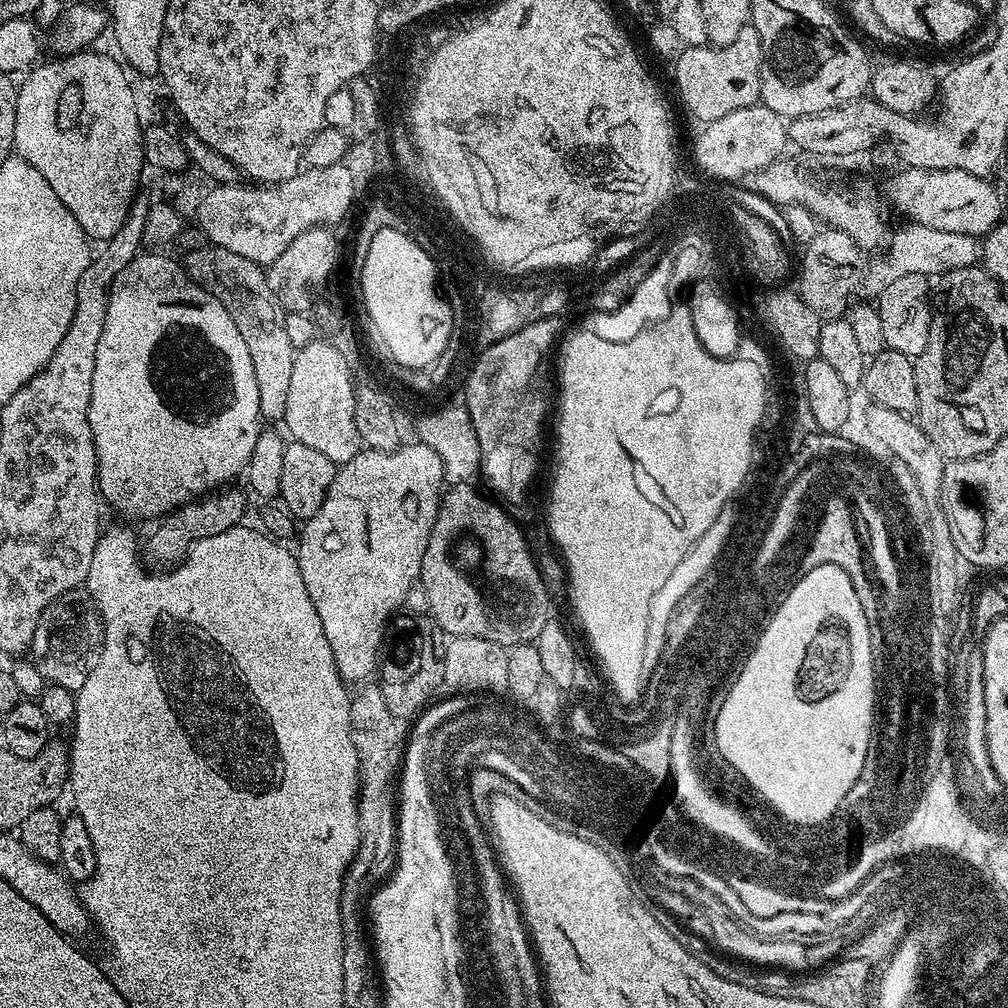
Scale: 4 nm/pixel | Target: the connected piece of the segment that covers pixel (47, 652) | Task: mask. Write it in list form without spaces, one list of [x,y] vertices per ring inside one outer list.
[[[83,587],[72,588],[62,594],[38,618],[30,657],[36,663],[36,672],[45,676],[48,684],[57,684],[73,694],[79,692],[98,662],[100,648],[104,645],[104,624],[92,597]]]

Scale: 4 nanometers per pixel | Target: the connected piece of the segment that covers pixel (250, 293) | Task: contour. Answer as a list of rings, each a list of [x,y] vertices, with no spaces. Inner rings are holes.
[[[205,244],[195,247],[185,255],[184,268],[192,280],[203,286],[212,296],[225,306],[234,326],[241,331],[242,338],[249,347],[254,374],[257,379],[259,412],[265,422],[281,423],[286,412],[287,395],[290,391],[291,375],[294,372],[294,358],[297,349],[287,335],[287,313],[270,289],[265,269],[244,258],[231,253],[225,247]]]

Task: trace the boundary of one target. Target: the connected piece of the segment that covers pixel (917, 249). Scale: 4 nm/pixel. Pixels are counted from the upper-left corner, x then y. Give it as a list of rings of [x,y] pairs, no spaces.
[[[905,223],[906,226],[896,229],[887,241],[886,252],[869,265],[866,282],[879,290],[890,286],[897,278],[905,274],[924,274],[937,276],[950,269],[975,267],[982,258],[981,241],[972,235],[955,234],[954,231],[934,230],[921,224]]]

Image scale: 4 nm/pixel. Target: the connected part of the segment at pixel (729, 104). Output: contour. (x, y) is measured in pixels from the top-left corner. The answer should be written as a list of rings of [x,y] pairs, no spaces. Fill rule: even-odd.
[[[751,26],[743,28],[730,46],[713,48],[685,47],[674,61],[676,67],[676,88],[684,108],[700,120],[701,125],[723,118],[734,110],[740,110],[760,100],[760,79],[762,78],[762,38]]]

